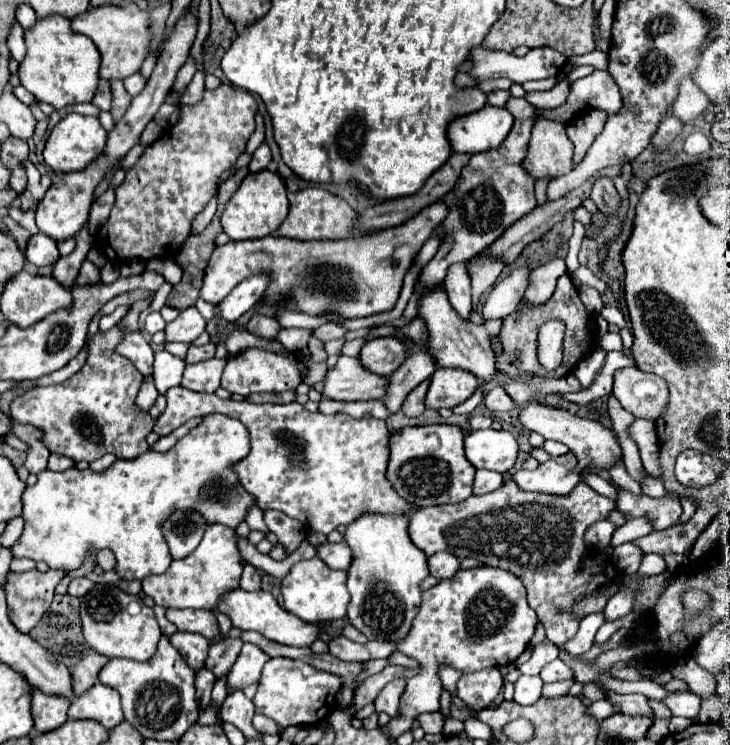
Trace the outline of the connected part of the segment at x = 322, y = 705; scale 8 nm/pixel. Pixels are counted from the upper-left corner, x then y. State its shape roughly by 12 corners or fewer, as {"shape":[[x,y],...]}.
{"shape":[[304,661],[264,665],[256,713],[282,729],[328,715],[338,675]]}

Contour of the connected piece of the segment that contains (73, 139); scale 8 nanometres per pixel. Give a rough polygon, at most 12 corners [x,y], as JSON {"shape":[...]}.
{"shape":[[70,113],[52,129],[44,163],[82,171],[104,153],[98,117]]}

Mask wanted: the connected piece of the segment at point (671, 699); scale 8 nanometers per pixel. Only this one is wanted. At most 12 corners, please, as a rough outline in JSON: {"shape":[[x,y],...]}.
{"shape":[[676,693],[662,699],[672,715],[694,719],[700,697]]}

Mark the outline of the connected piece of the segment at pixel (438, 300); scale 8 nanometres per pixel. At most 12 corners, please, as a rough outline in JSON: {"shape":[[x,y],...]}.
{"shape":[[444,287],[420,297],[418,317],[438,367],[496,375],[490,339],[502,319],[460,319]]}

